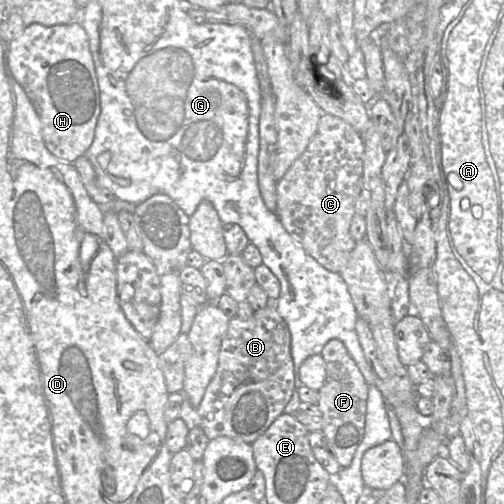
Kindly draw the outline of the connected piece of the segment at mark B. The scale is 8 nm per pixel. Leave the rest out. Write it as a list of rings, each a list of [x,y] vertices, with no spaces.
[[[275,306],[255,311],[249,319],[231,318],[221,343],[216,373],[196,409],[200,428],[210,440],[225,436],[251,445],[277,417],[285,413],[287,404],[298,393],[298,387],[304,386],[298,381],[297,370],[291,355],[289,328]]]

